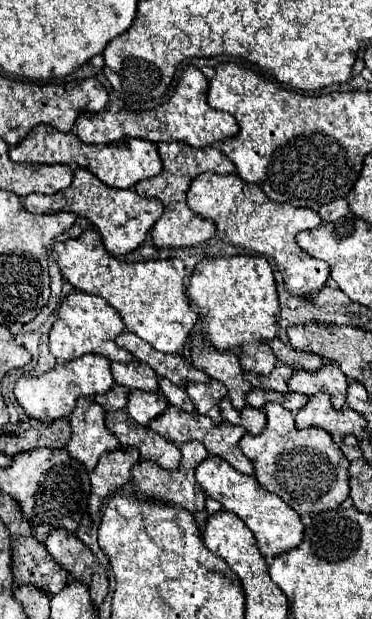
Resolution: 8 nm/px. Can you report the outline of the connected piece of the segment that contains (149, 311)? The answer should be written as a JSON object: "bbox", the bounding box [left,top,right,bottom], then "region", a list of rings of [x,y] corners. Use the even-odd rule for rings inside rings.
{"bbox":[52,230,198,354],"region":[[[88,230],[74,240],[56,242],[52,248],[52,256],[62,276],[66,276],[66,280],[76,290],[100,296],[110,306],[114,306],[122,316],[128,332],[140,336],[142,340],[152,344],[158,352],[166,354],[182,352],[194,324],[198,322],[198,314],[192,310],[186,298],[184,288],[186,270],[180,258],[138,264],[120,262],[114,256],[108,256],[96,230]]]}

